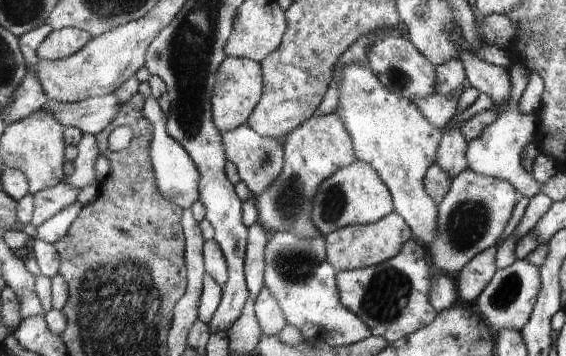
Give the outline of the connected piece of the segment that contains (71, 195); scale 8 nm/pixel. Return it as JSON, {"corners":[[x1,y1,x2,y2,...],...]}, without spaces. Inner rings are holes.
{"corners":[[62,182,54,188,49,188,35,196,35,211,32,224,41,227,49,218,58,214,63,208,74,204,79,200,81,189,73,184]]}

